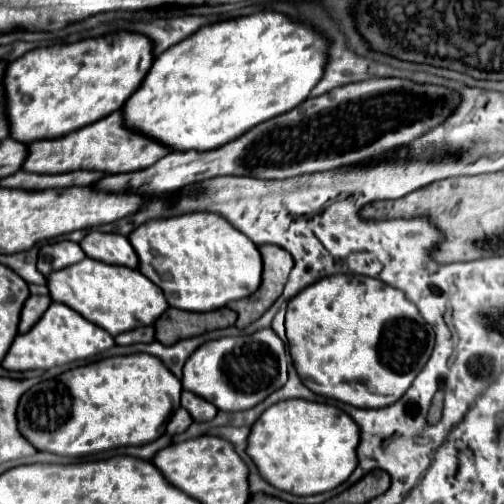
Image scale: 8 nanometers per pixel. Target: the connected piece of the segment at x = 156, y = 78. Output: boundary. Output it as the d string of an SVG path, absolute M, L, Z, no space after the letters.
M255 13L205 25L153 59L139 89L121 107L125 115L123 125L155 139L171 151L211 151L225 145L251 127L287 113L287 109L295 109L295 105L309 97L327 61L327 41L323 37L311 37L311 31L307 25L291 21L281 13Z

